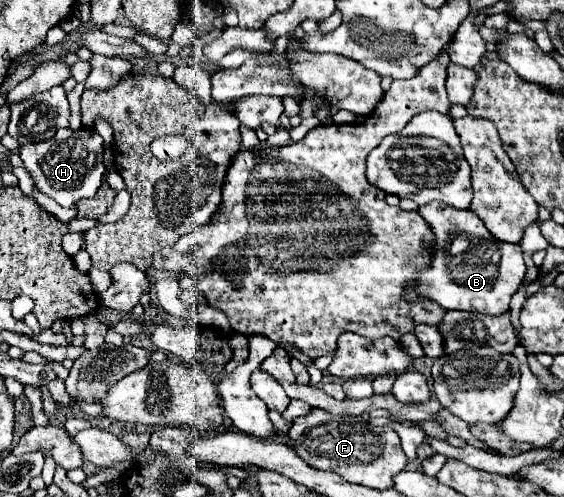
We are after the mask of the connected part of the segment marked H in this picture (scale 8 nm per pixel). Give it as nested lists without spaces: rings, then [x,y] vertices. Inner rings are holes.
[[[61,128],[53,140],[23,146],[19,156],[35,186],[63,208],[75,206],[81,198],[93,198],[105,178],[103,138],[95,130]]]

